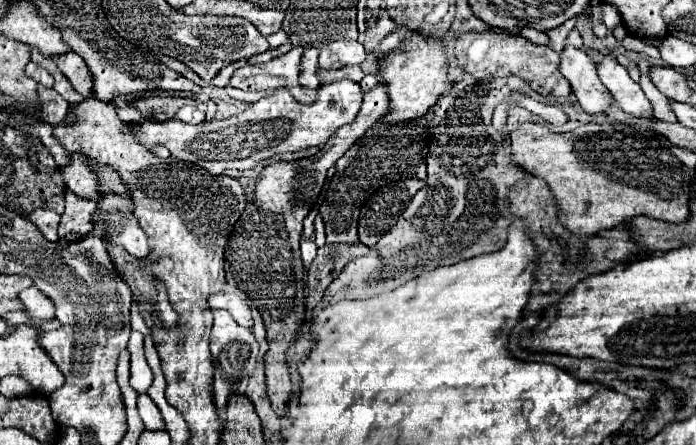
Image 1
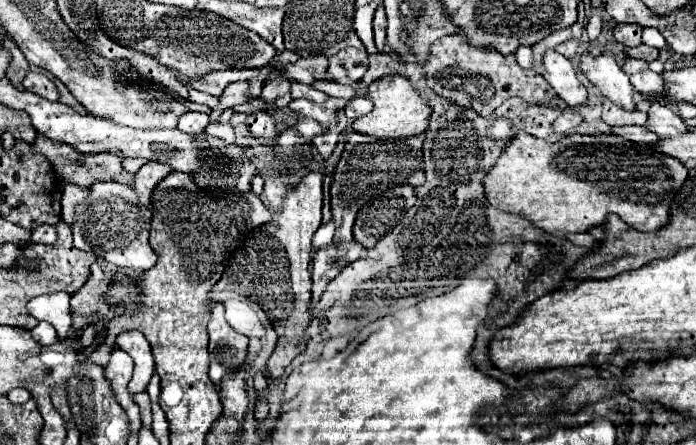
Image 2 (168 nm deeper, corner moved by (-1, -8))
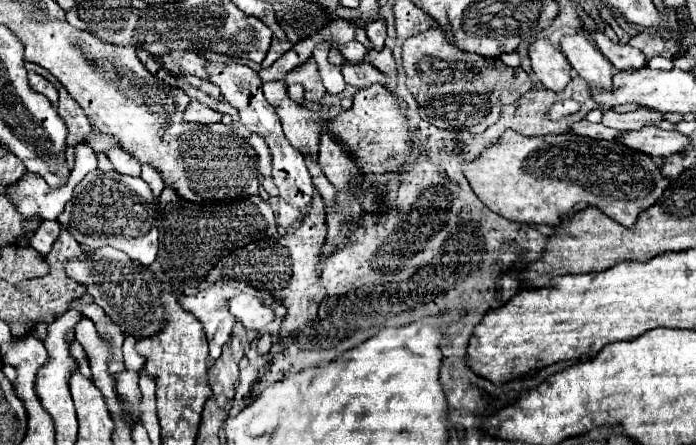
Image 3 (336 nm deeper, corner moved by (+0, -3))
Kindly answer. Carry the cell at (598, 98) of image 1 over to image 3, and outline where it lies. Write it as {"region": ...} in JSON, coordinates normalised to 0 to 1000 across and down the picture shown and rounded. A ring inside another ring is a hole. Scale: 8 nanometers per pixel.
{"region":[[[772,88],[760,106],[763,155],[780,196],[806,204],[820,182],[820,151],[803,106],[792,101],[789,88]]]}

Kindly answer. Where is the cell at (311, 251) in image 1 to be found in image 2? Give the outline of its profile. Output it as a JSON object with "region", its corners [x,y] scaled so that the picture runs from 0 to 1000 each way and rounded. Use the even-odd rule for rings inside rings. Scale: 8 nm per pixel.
{"region":[[[471,499],[471,503],[460,508],[460,517],[451,526],[451,539],[448,539],[451,562],[460,562],[468,548],[477,548],[477,530],[480,530],[480,499]]]}

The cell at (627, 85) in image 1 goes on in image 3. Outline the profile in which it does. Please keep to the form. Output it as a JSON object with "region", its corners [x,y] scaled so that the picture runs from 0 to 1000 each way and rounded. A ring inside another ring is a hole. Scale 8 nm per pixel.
{"region":[[[838,74],[812,79],[806,83],[803,101],[820,151],[832,164],[832,173],[838,173],[852,196],[872,204],[881,200],[881,146],[866,128],[864,115],[858,115],[852,97],[846,97],[846,88]]]}

